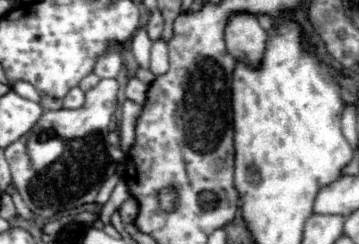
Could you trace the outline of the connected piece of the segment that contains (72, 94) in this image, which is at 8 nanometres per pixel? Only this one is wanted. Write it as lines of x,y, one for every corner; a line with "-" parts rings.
72,88
64,98
64,108
80,108
84,104
84,92
80,88

